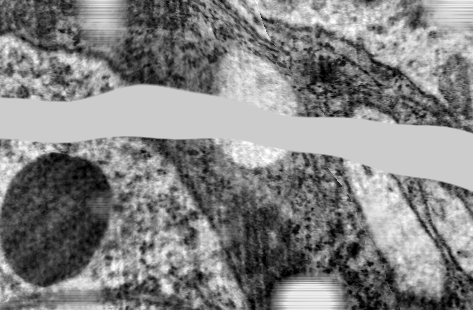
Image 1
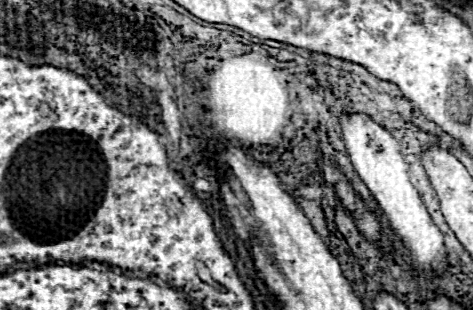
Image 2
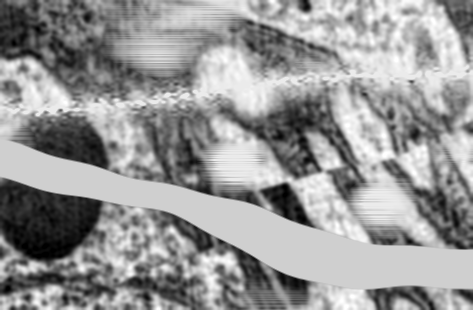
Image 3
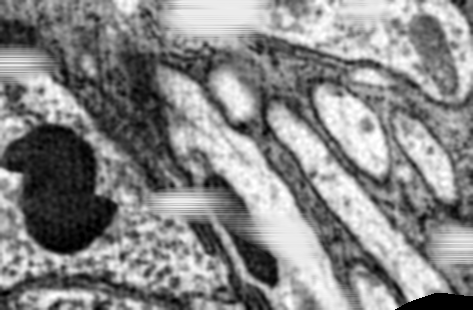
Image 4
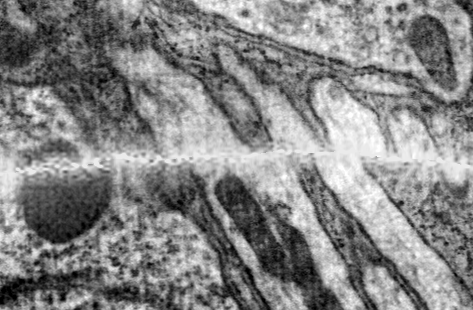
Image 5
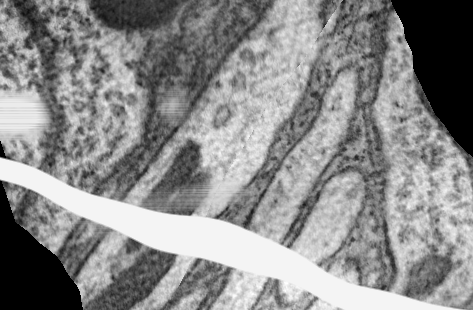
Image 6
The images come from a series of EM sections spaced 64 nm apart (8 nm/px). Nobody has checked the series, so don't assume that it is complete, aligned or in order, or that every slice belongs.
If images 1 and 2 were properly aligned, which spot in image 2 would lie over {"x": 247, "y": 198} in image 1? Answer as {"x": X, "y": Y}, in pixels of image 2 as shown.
{"x": 243, "y": 174}

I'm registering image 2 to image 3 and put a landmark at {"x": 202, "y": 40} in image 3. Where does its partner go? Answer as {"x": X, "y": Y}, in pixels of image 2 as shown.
{"x": 224, "y": 61}

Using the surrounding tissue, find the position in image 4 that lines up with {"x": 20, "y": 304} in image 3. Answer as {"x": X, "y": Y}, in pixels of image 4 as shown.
{"x": 38, "y": 301}

